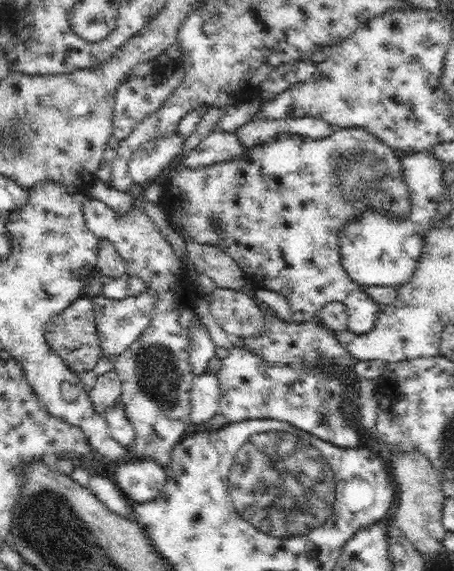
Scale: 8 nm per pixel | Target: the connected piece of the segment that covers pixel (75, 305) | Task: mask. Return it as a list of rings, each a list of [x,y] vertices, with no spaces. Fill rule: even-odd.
[[[82,295],[71,302],[70,306],[67,306],[58,316],[49,320],[44,328],[44,336],[50,348],[54,349],[54,353],[62,357],[66,365],[78,374],[93,370],[98,358],[102,356],[102,347],[96,332],[96,313],[91,297]]]

